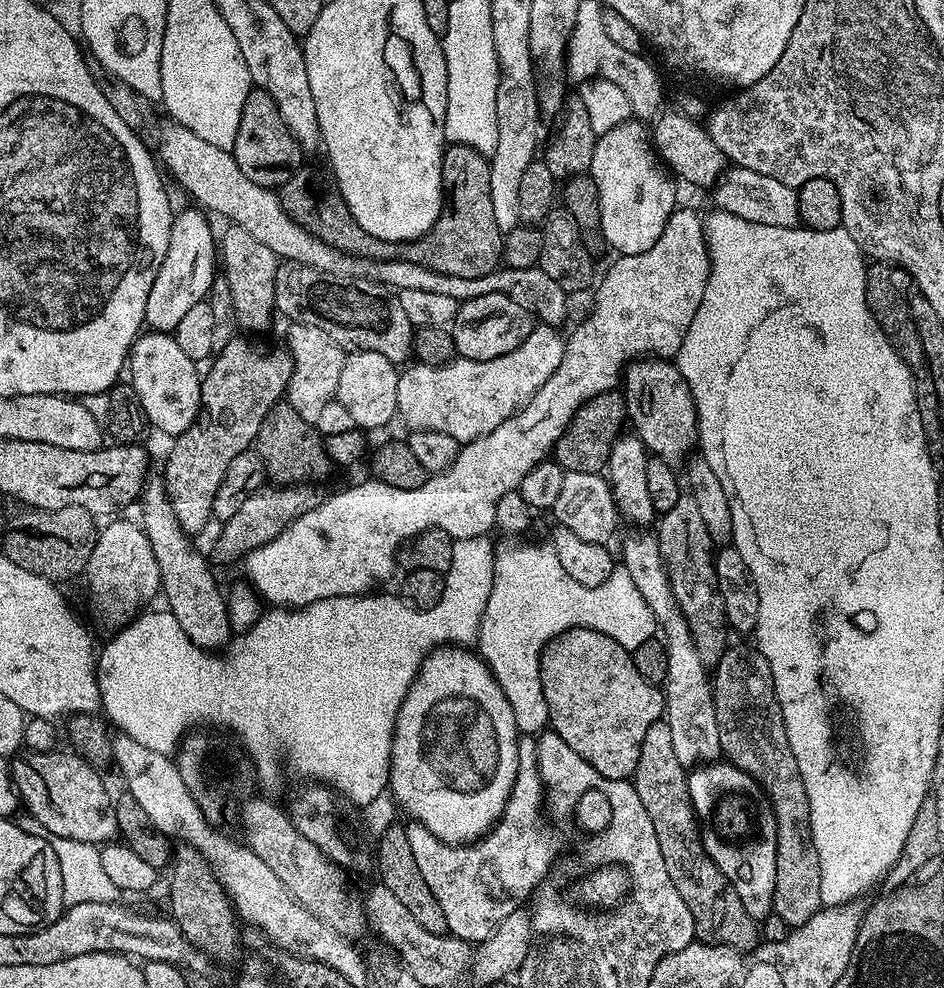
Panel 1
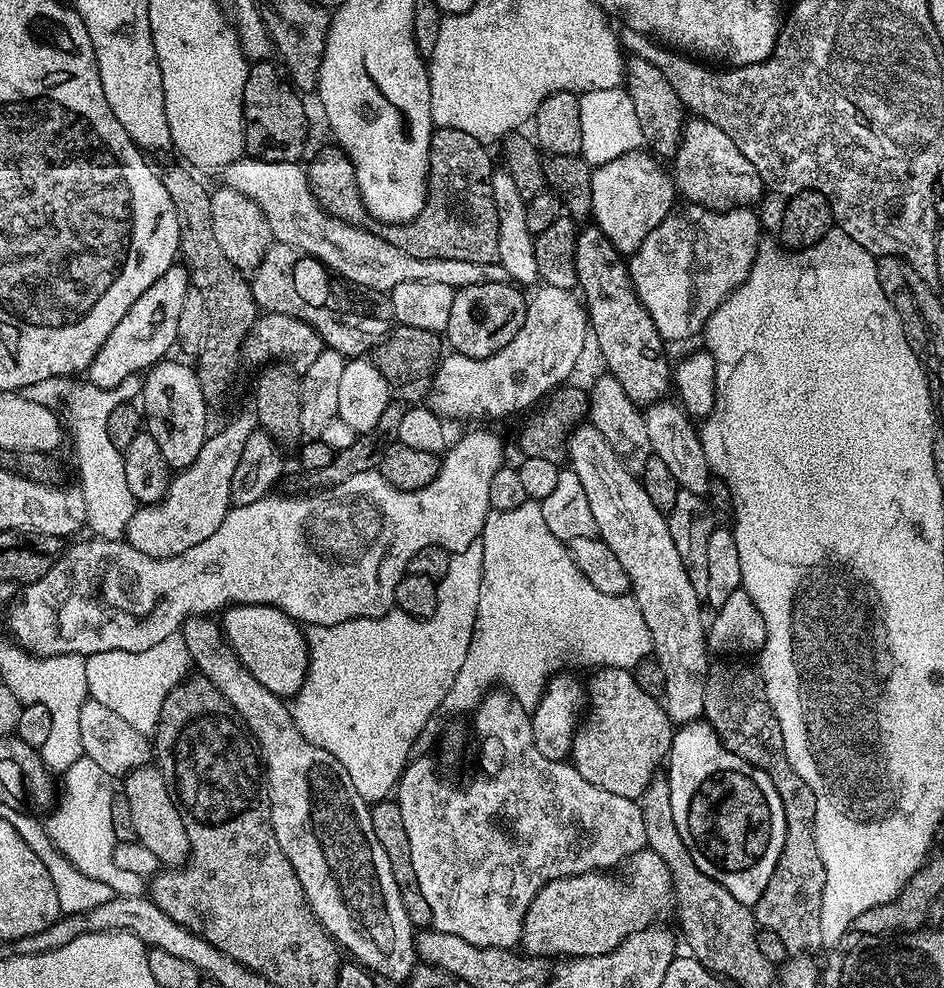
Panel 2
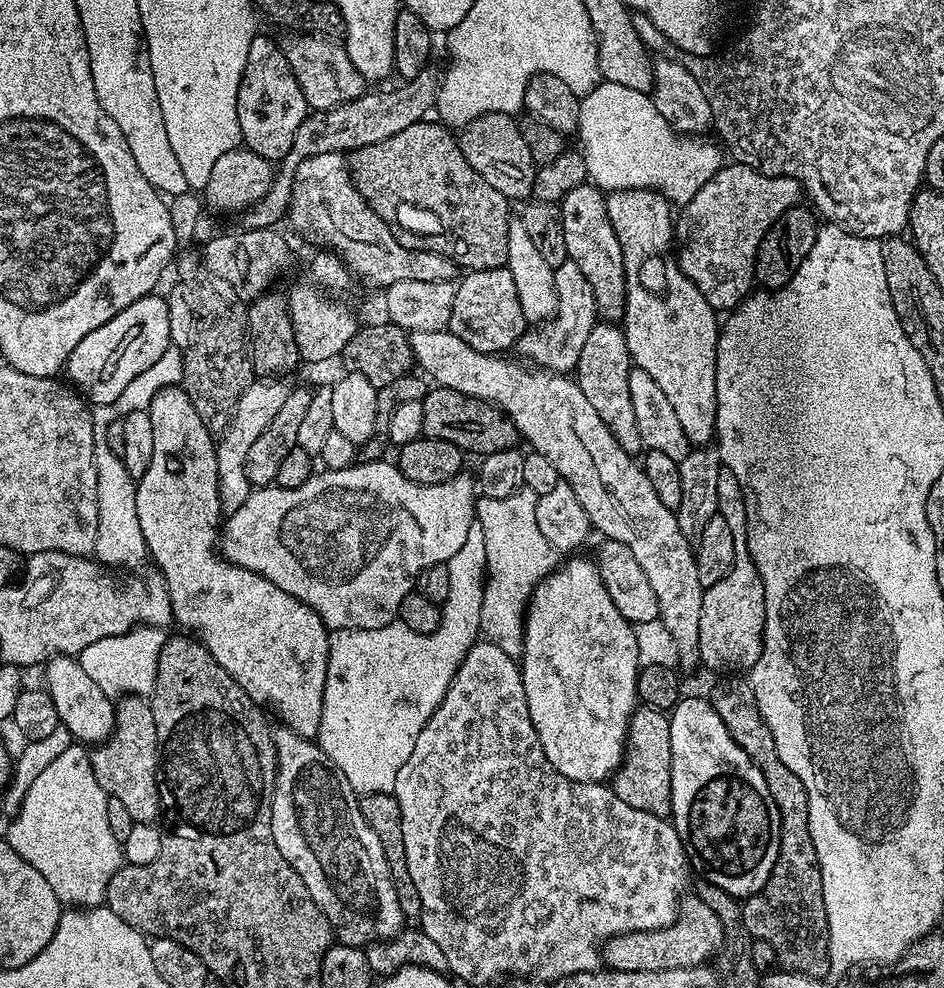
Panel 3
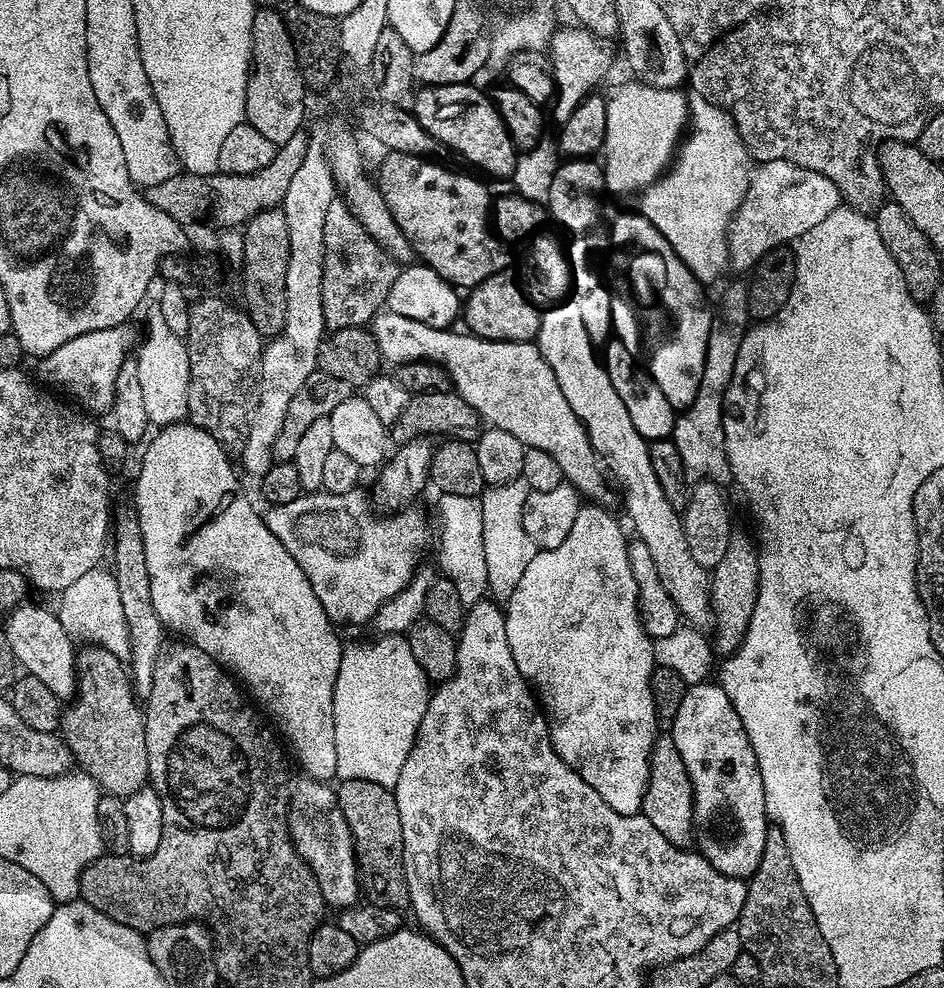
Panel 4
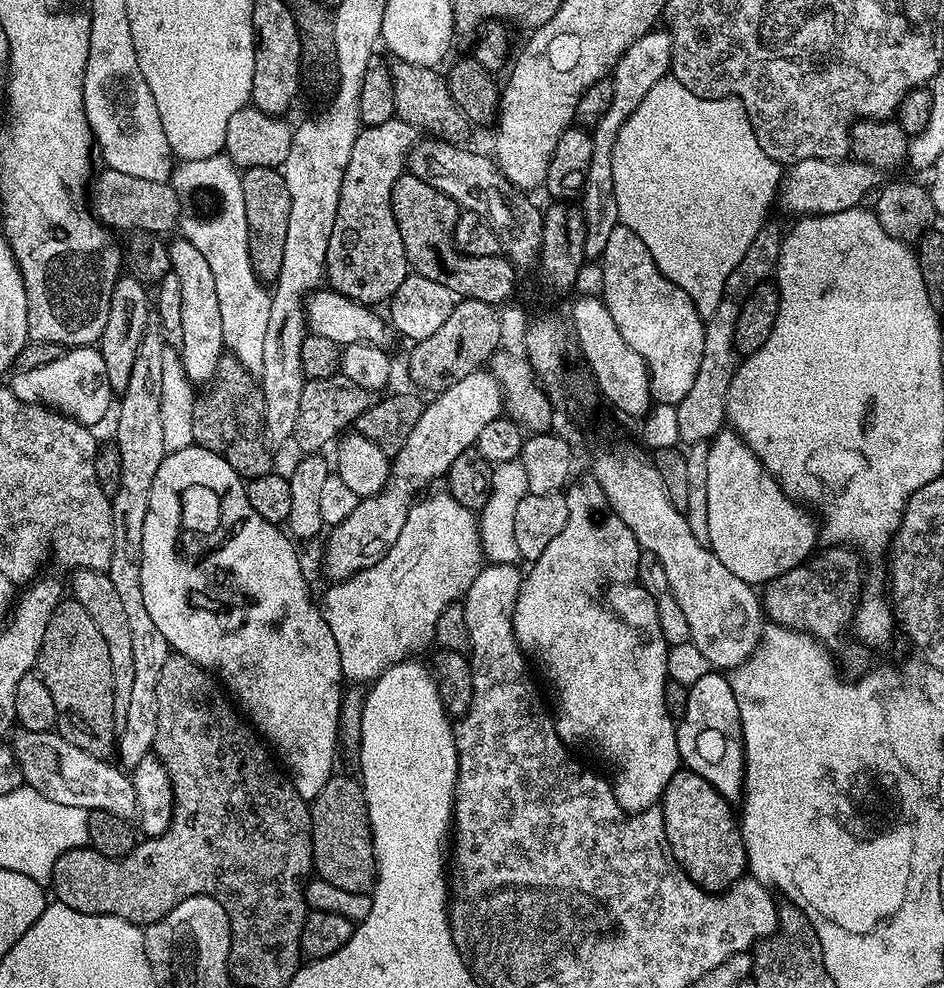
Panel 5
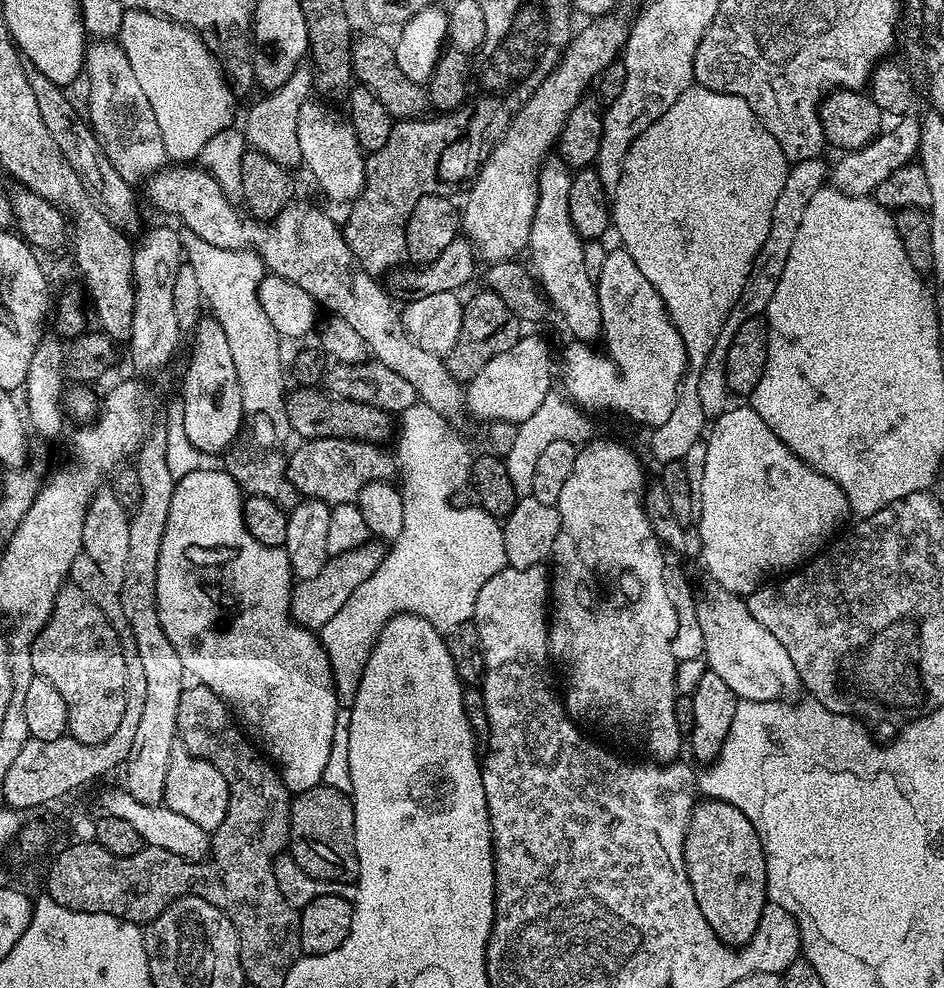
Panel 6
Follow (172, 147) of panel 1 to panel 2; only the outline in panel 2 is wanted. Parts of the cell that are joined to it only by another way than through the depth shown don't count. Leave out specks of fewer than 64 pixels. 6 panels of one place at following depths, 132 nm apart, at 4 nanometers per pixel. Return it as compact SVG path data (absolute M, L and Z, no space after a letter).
M241 158L222 169L223 187L246 194L262 210L275 243L290 246L297 253L313 256L341 280L361 284L385 294L401 282L442 282L451 288L478 286L486 282L505 282L506 270L499 262L462 262L456 258L414 258L383 240L379 231L355 228L334 218L314 198L303 163L266 162Z

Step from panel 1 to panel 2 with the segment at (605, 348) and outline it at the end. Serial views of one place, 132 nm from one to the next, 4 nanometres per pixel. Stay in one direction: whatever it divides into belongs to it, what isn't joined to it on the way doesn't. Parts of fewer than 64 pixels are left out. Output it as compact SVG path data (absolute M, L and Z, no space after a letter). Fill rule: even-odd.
M685 203L683 207L677 207L675 210L669 212L661 224L654 226L654 230L650 230L650 234L646 234L642 246L638 246L638 250L631 253L628 260L628 273L632 279L634 290L638 294L638 298L644 309L652 315L652 321L658 330L660 339L665 342L671 342L671 340L688 340L691 336L699 337L703 333L704 323L710 318L710 314L714 314L714 310L718 310L720 303L750 274L752 264L756 261L756 251L759 250L762 243L762 237L760 237L760 220L752 213L755 211L751 207L741 206L727 210L717 210L714 208L704 208L700 204L690 203ZM468 432L460 441L453 443L451 447L443 453L440 462L440 473L430 486L422 490L413 492L399 492L378 470L358 474L355 478L350 478L346 482L334 485L333 488L321 488L319 490L309 491L309 496L276 496L269 494L262 497L258 502L250 502L250 506L235 506L228 509L226 518L222 518L222 526L206 538L206 542L198 542L198 546L190 546L177 556L170 558L150 558L142 554L140 550L134 550L128 544L127 539L103 540L99 538L89 538L81 544L72 544L63 549L61 556L46 570L42 578L38 578L32 584L23 585L20 601L8 612L8 628L13 632L15 643L27 652L38 657L45 656L65 656L74 654L75 656L89 657L106 650L122 650L123 652L141 652L150 646L158 646L162 638L170 638L181 631L184 623L191 616L203 616L205 614L215 613L217 610L223 610L233 604L269 604L278 610L282 610L291 620L295 620L304 626L317 624L318 626L334 626L338 622L350 622L351 620L373 620L379 616L384 616L387 612L393 611L396 603L396 587L402 578L409 575L408 563L418 550L433 544L442 546L447 552L453 554L466 550L470 542L480 538L480 531L484 528L484 523L489 514L490 502L490 482L498 470L505 467L504 444L492 432Z

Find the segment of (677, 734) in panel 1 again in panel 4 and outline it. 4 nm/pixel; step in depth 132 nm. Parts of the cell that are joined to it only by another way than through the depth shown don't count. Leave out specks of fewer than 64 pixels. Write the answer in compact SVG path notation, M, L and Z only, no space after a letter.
M387 310L377 312L370 325L370 335L378 346L381 361L389 360L392 366L419 360L440 365L448 373L451 387L480 415L485 425L514 434L525 448L546 450L558 462L565 481L581 497L607 505L608 488L604 485L601 461L578 414L570 410L570 402L562 395L554 370L546 366L535 343L484 340L464 330L456 331L426 326Z

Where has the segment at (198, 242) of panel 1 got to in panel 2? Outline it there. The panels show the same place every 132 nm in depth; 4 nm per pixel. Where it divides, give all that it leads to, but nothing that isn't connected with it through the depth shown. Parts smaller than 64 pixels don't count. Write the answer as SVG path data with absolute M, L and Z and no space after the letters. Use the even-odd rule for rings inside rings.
M175 264L166 270L164 275L155 280L154 284L138 298L137 302L131 306L126 316L118 322L110 337L102 344L102 348L95 355L94 362L91 363L87 371L88 380L98 387L112 389L118 387L126 376L143 373L144 369L154 365L162 359L172 347L175 347L178 332L178 317L182 310L183 301L186 299L190 287L188 271L183 265ZM164 360L156 364L143 377L144 408L142 404L142 416L146 421L146 431L152 435L154 442L158 442L158 450L162 450L162 458L166 458L169 469L183 470L188 468L198 458L198 450L202 450L204 441L209 435L208 412L210 406L204 401L202 386L196 377L195 367L191 363L179 364L176 360Z

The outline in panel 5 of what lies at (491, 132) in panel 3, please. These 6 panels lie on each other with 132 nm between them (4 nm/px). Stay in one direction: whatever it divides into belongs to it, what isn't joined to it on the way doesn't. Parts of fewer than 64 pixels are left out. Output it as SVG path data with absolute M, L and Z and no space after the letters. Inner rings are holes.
M396 62L391 65L392 89L394 90L395 119L406 122L432 138L443 138L452 142L470 128L470 121L460 107L450 98L449 81L436 73L435 67L416 68L412 64ZM424 131L424 132L423 132Z

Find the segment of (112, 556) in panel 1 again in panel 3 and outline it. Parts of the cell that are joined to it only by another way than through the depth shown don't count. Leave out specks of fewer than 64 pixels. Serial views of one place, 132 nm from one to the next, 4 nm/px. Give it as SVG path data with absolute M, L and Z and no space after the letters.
M256 378L250 386L238 398L237 408L229 426L219 437L216 444L216 461L218 462L218 490L220 491L220 506L225 513L231 514L246 502L246 498L253 492L254 485L246 478L246 458L250 455L250 449L254 447L254 441L262 435L262 430L274 422L278 410L286 402L290 388L284 385L280 378Z

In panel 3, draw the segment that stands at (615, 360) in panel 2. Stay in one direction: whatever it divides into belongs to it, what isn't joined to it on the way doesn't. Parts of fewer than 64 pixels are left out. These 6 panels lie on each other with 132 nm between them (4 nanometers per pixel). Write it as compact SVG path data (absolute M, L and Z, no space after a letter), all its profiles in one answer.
M591 182L574 186L559 202L562 218L562 234L566 234L566 254L569 260L582 270L586 282L590 282L590 290L594 290L594 302L597 313L605 321L616 322L624 315L626 306L626 270L622 262L622 246L618 246L618 234L614 234L614 226L610 226L610 214L605 193Z

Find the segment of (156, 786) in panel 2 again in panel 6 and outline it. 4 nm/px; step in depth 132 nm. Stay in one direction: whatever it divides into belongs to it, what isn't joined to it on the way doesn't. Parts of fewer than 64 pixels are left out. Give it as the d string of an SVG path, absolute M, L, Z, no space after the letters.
M68 582L61 588L46 626L32 642L30 662L33 673L53 684L58 694L62 694L66 701L68 732L75 740L83 744L97 744L106 742L110 734L114 734L120 716L126 714L128 701L125 688L128 667L124 661L124 649L120 647L120 637L114 634L110 622L106 622L106 614L102 614L102 610L90 602L88 595L77 584Z

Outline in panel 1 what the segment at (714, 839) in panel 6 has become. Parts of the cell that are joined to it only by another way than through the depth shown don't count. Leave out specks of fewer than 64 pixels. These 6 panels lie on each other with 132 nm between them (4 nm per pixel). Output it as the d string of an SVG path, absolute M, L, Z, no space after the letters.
M572 628L545 644L540 656L540 685L546 698L551 731L557 732L578 758L590 762L606 779L632 780L646 730L664 716L664 694L657 685L646 682L646 678L638 674L631 651L596 630Z

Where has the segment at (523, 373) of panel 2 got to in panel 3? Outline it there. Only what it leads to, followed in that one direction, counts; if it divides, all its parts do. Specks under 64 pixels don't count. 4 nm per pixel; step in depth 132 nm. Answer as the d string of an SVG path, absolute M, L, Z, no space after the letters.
M572 260L562 262L562 266L554 269L554 290L558 294L556 313L550 320L539 325L538 330L525 331L520 338L518 352L521 352L521 357L529 356L524 358L548 369L549 372L568 374L575 369L578 354L582 354L582 346L590 330L598 323L598 313L594 290L590 290L590 282L586 282L582 270L578 270Z

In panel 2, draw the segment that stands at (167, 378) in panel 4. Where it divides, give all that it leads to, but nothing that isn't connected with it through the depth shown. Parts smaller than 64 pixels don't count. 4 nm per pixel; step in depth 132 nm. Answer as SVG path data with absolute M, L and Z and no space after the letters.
M139 373L132 374L130 376L126 376L124 380L122 380L121 384L112 389L104 389L102 387L98 387L91 383L89 380L83 380L80 378L75 377L68 377L68 376L55 376L54 378L46 378L41 380L41 382L32 383L30 386L26 386L21 389L20 393L23 398L26 399L28 402L35 402L38 405L46 405L48 407L54 408L57 407L56 404L60 403L61 401L64 404L64 408L66 410L66 414L64 413L66 424L70 433L70 440L72 436L72 444L74 446L74 460L76 462L76 468L78 470L78 476L80 478L80 481L78 481L78 487L80 492L83 494L83 502L86 505L86 520L85 525L93 532L91 532L95 537L98 537L99 539L103 540L119 540L124 536L124 530L125 526L127 526L130 522L130 518L133 517L133 514L137 510L137 503L136 499L133 498L133 494L130 491L130 486L127 485L127 479L126 479L126 468L125 468L125 460L124 460L124 454L123 451L116 446L112 442L110 442L110 436L106 431L107 427L107 419L110 418L110 413L115 409L116 406L124 403L131 403L132 401L135 401L142 393L143 393L143 379L141 378L141 375Z

